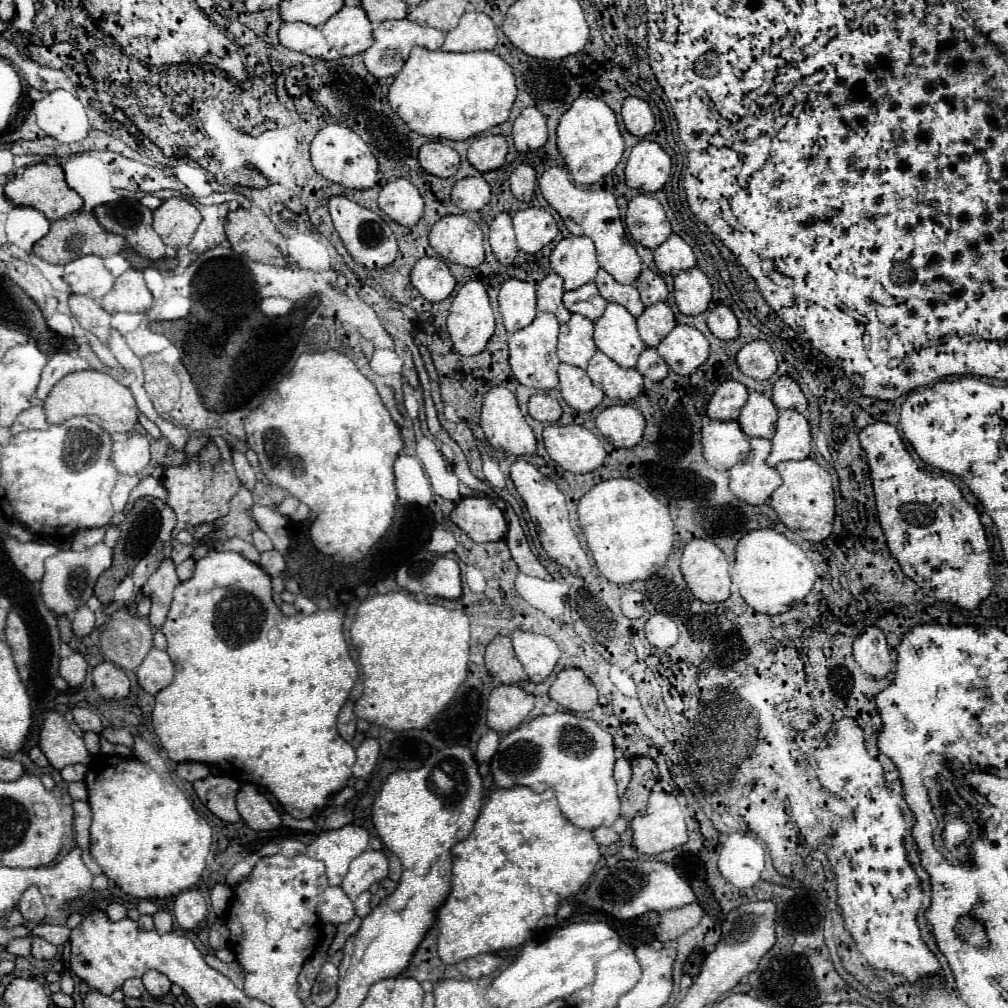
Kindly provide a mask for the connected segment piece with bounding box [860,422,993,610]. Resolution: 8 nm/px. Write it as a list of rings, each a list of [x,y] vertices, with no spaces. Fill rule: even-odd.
[[[874,422],[860,432],[860,444],[868,458],[878,518],[886,536],[886,544],[892,558],[898,560],[902,572],[908,578],[912,578],[926,596],[956,604],[966,610],[978,608],[978,604],[988,597],[993,587],[990,575],[990,550],[978,512],[964,500],[960,488],[952,480],[916,466],[896,426],[886,422]]]

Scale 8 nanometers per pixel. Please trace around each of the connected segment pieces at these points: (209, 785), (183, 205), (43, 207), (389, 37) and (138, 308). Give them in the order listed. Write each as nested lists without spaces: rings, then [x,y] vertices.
[[[206,776],[194,782],[194,790],[198,798],[206,804],[206,808],[216,814],[220,820],[238,822],[240,814],[236,810],[236,794],[240,784],[228,776]]]
[[[168,198],[154,210],[154,230],[160,234],[166,246],[188,246],[202,216],[198,208],[184,198]]]
[[[42,162],[42,164],[28,166],[22,176],[16,176],[4,184],[4,194],[8,196],[8,200],[12,200],[18,206],[30,206],[30,208],[40,210],[52,222],[64,218],[66,214],[74,214],[82,208],[82,198],[74,190],[68,188],[68,184],[64,180],[64,170],[58,164],[50,166],[50,164]]]
[[[408,18],[384,20],[374,28],[372,36],[374,36],[374,44],[364,52],[364,64],[366,64],[366,70],[376,78],[390,78],[390,76],[398,74],[414,46],[422,46],[428,50],[440,50],[442,42],[444,42],[444,32],[440,32],[436,28],[420,26]]]
[[[128,268],[116,278],[114,288],[102,298],[106,312],[144,312],[152,306],[152,294],[146,288],[144,276],[136,268]]]

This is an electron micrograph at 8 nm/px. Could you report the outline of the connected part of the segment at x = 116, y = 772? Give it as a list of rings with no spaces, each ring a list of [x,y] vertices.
[[[120,758],[118,764],[104,768],[96,776],[88,776],[88,804],[92,808],[90,854],[124,894],[164,900],[198,882],[212,846],[212,828],[194,812],[192,804],[172,782],[164,780],[136,758]]]

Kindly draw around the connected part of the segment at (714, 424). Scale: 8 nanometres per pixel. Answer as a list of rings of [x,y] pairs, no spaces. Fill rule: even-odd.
[[[708,420],[702,426],[702,452],[706,462],[716,470],[730,470],[750,450],[750,438],[736,420]]]

